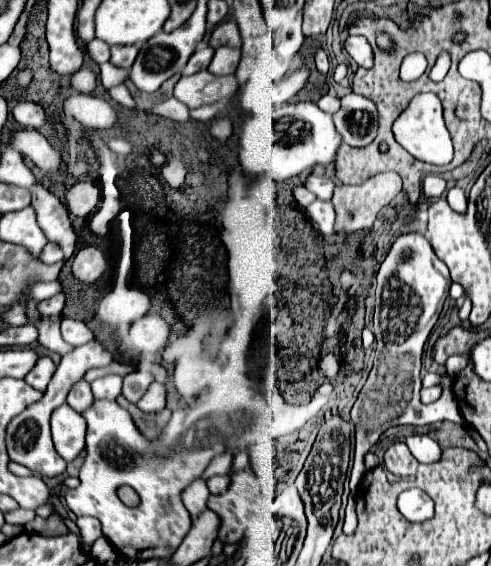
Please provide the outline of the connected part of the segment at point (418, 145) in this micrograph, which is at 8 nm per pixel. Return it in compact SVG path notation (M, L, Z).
M417 94L393 122L393 136L416 159L436 165L448 164L453 158L453 143L443 122L441 102L435 94Z

